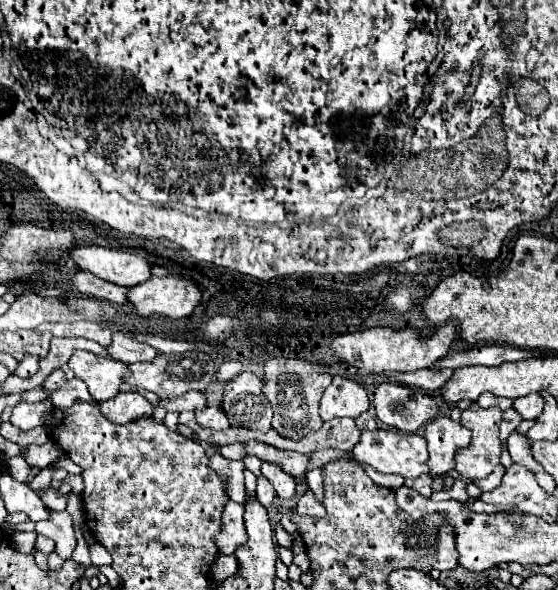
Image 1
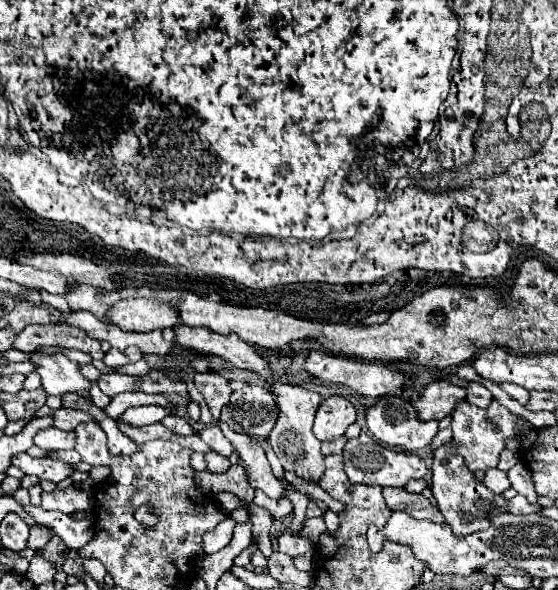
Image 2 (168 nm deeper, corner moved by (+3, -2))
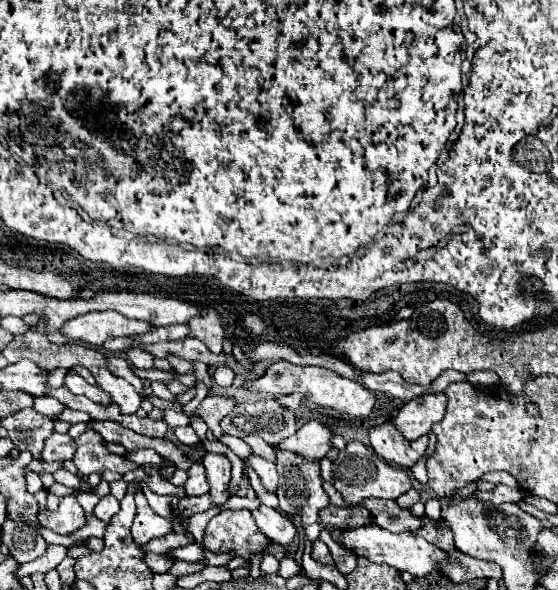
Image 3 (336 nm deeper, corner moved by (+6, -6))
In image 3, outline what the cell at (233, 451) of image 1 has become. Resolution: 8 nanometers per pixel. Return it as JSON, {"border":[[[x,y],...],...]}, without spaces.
{"border":[[[194,463],[188,469],[188,481],[184,483],[184,491],[188,497],[198,497],[198,495],[204,495],[208,491],[208,481],[204,477],[204,465],[202,463]]]}

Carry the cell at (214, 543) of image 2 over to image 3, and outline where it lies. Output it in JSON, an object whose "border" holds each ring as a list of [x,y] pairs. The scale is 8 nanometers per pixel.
{"border":[[[192,543],[192,545],[170,549],[168,557],[174,559],[174,561],[188,561],[188,563],[192,563],[192,561],[200,561],[204,557],[204,549],[200,545],[196,545],[196,543]]]}

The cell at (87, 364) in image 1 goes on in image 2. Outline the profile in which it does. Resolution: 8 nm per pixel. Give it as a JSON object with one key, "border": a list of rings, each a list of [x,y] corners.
{"border":[[[63,353],[53,355],[41,355],[33,357],[33,363],[37,365],[37,373],[43,379],[43,389],[49,395],[63,395],[67,391],[83,391],[91,389],[93,381],[83,377],[81,365],[77,361],[67,359]]]}

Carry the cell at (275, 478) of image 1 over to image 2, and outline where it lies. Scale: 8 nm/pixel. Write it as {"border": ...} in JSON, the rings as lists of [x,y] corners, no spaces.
{"border":[[[255,489],[255,499],[253,499],[253,501],[255,501],[257,505],[269,509],[269,513],[271,513],[275,519],[283,519],[285,515],[291,515],[291,511],[293,511],[293,505],[291,505],[289,499],[285,499],[285,497],[281,497],[281,499],[271,499],[271,497],[267,497],[261,489]]]}

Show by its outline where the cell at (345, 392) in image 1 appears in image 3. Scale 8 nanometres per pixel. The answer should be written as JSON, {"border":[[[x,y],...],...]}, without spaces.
{"border":[[[306,421],[296,435],[280,441],[276,449],[280,451],[292,451],[306,461],[320,461],[330,451],[330,429],[324,427],[318,421]]]}

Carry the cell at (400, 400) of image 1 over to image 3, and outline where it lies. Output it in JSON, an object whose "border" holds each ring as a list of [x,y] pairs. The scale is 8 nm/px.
{"border":[[[386,421],[370,431],[370,445],[378,457],[388,461],[390,465],[398,463],[398,467],[410,469],[426,451],[428,435],[416,439],[416,441],[404,441],[396,429],[392,429],[392,423]]]}

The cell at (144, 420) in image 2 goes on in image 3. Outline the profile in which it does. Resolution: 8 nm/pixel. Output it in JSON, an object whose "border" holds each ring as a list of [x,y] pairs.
{"border":[[[164,411],[164,421],[168,423],[168,427],[186,427],[190,423],[190,417],[178,411]]]}

